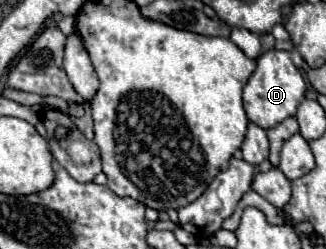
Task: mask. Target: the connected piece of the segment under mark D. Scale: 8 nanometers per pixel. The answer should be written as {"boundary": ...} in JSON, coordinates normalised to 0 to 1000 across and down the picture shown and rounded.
{"boundary":[[[825,197],[788,229],[788,277],[764,309],[758,341],[745,349],[745,430],[770,494],[788,494],[807,518],[844,510],[868,478],[911,454],[911,422],[936,398],[936,325],[911,269],[893,245],[887,205]]]}

